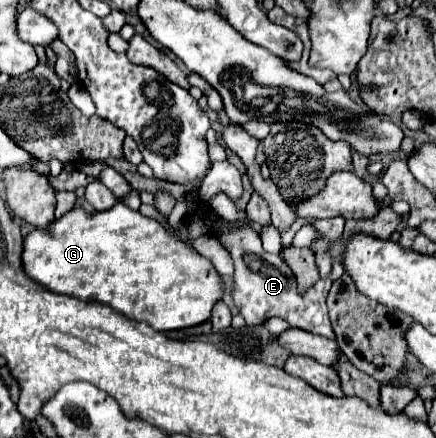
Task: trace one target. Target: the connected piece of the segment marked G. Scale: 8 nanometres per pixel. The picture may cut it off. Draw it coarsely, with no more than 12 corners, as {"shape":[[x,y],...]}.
{"shape":[[122,202],[24,238],[26,274],[160,332],[208,322],[208,258]]}

